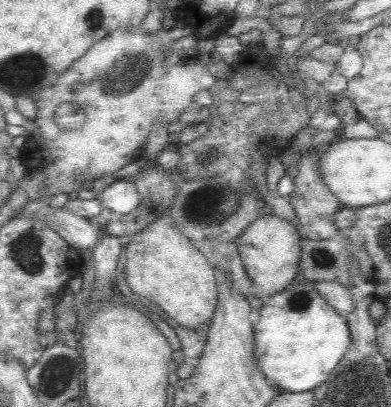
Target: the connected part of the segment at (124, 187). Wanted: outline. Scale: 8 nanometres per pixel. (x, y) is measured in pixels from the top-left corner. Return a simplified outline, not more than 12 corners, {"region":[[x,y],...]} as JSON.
{"region":[[118,178],[97,198],[114,215],[141,200],[133,178]]}

